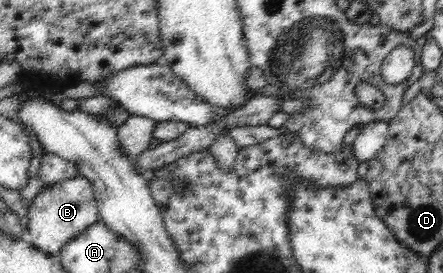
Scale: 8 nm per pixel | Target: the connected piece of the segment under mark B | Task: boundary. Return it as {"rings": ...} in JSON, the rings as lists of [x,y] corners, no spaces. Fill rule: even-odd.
{"rings":[[[74,176],[54,185],[43,188],[42,192],[33,199],[33,204],[26,217],[30,219],[26,238],[30,243],[44,250],[47,255],[59,255],[60,249],[66,242],[78,237],[86,227],[99,220],[94,192],[90,183],[83,177]]]}

